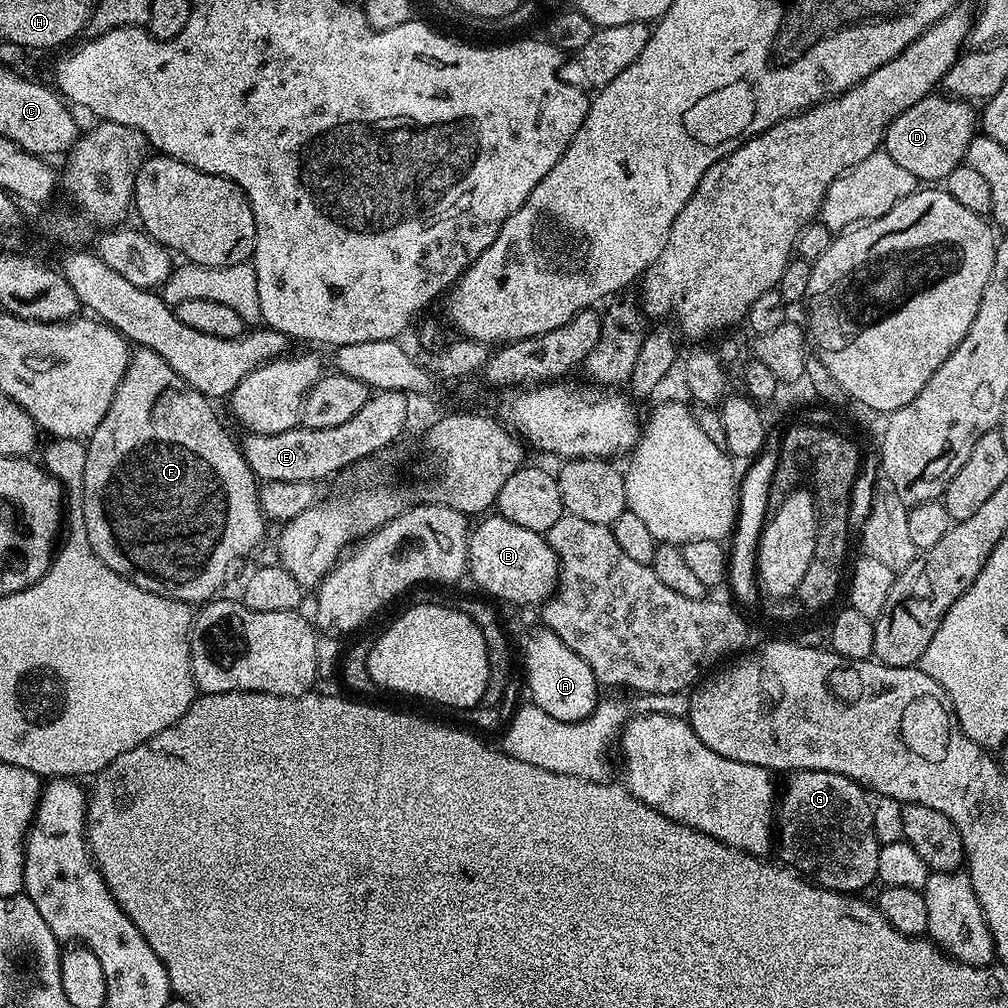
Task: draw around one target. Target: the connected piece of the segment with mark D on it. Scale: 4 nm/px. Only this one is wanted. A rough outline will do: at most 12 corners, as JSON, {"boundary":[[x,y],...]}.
{"boundary":[[933,94],[898,114],[882,151],[917,181],[967,157],[978,112]]}

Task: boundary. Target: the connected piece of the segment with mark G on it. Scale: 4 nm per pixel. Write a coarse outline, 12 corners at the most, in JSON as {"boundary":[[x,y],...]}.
{"boundary":[[802,768],[774,808],[779,863],[832,892],[878,876],[873,801]]}

